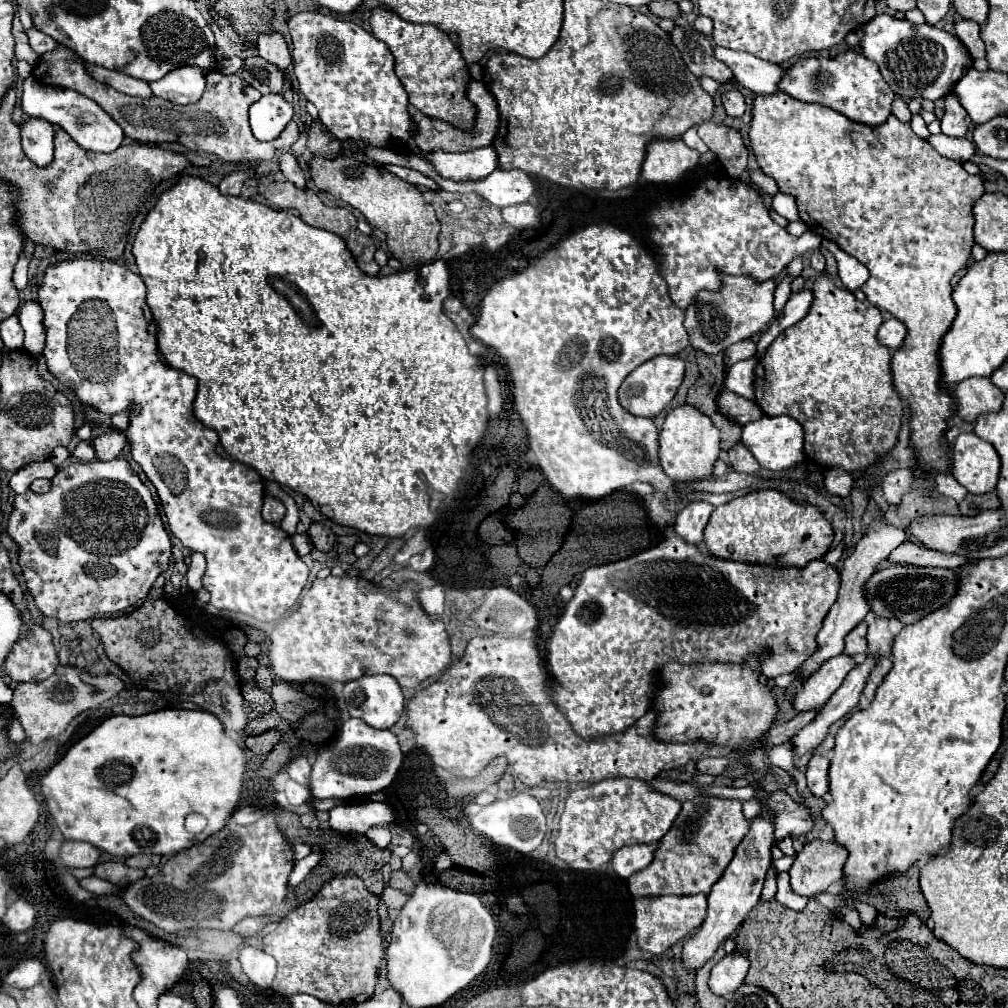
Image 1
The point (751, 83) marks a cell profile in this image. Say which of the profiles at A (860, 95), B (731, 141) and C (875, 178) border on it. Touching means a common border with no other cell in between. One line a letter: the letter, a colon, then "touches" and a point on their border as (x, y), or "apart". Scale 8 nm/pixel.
A: touches (780, 79)
B: apart
C: touches (766, 94)

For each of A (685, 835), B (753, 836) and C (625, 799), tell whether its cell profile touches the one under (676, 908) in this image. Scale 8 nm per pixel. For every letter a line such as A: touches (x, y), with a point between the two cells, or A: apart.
A: touches (670, 894)
B: touches (706, 911)
C: apart

